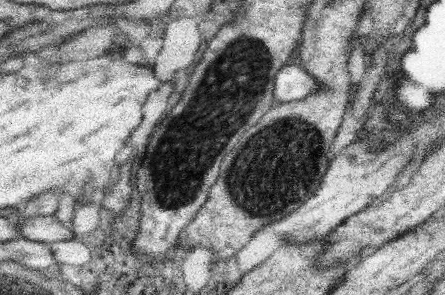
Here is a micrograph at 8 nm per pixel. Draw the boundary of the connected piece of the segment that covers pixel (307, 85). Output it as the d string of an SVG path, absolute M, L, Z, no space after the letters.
M286 62L277 72L273 96L281 103L291 103L308 97L320 89L318 82L309 76L301 66Z

